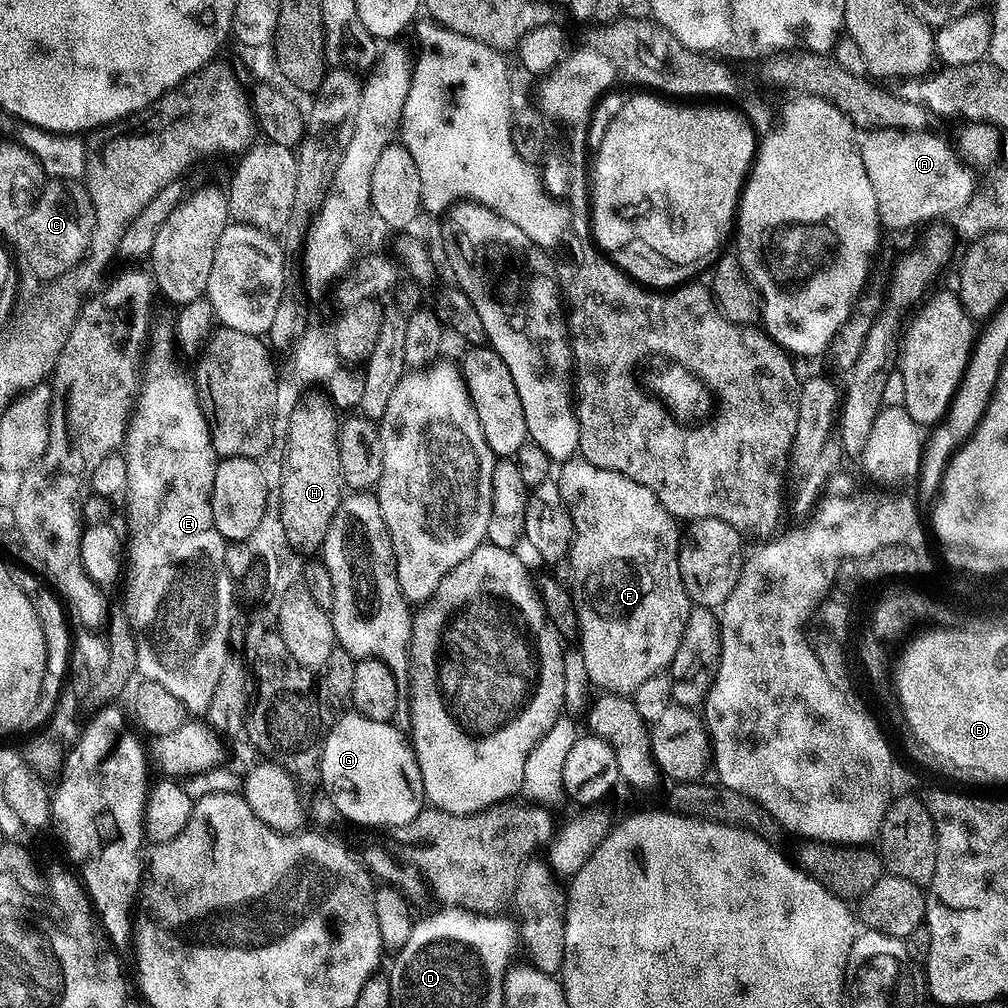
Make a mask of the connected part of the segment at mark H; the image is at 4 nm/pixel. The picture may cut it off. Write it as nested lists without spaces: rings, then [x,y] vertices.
[[[324,394],[305,395],[293,408],[296,409],[288,416],[288,453],[280,472],[278,495],[286,542],[290,542],[301,557],[308,558],[323,549],[330,522],[346,495],[342,462],[338,462],[341,421],[336,420],[338,410]]]

